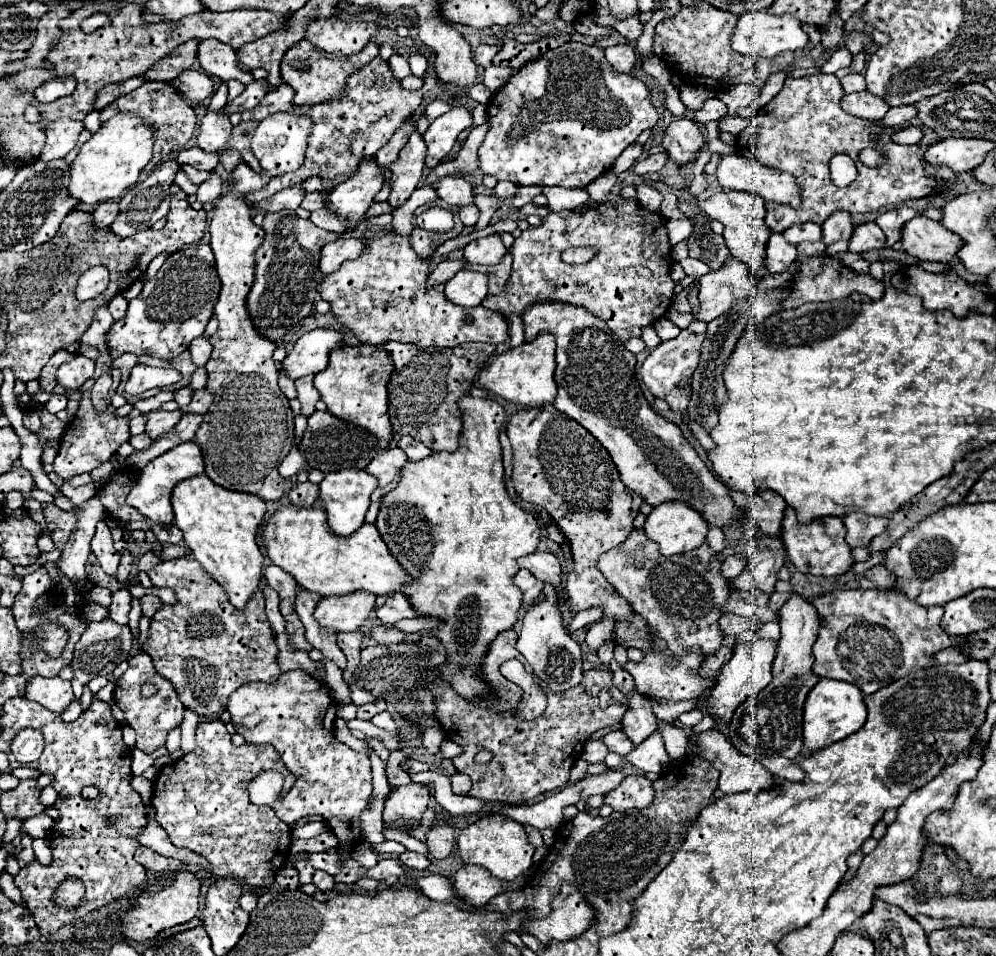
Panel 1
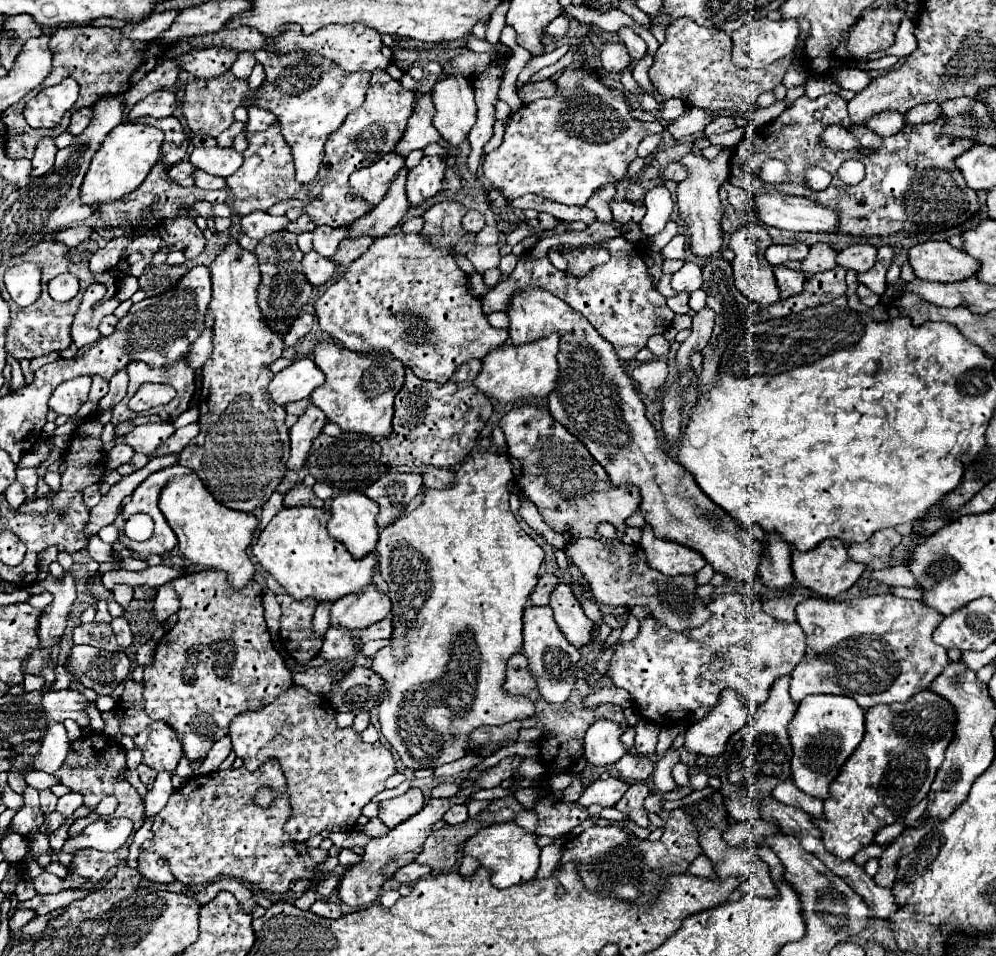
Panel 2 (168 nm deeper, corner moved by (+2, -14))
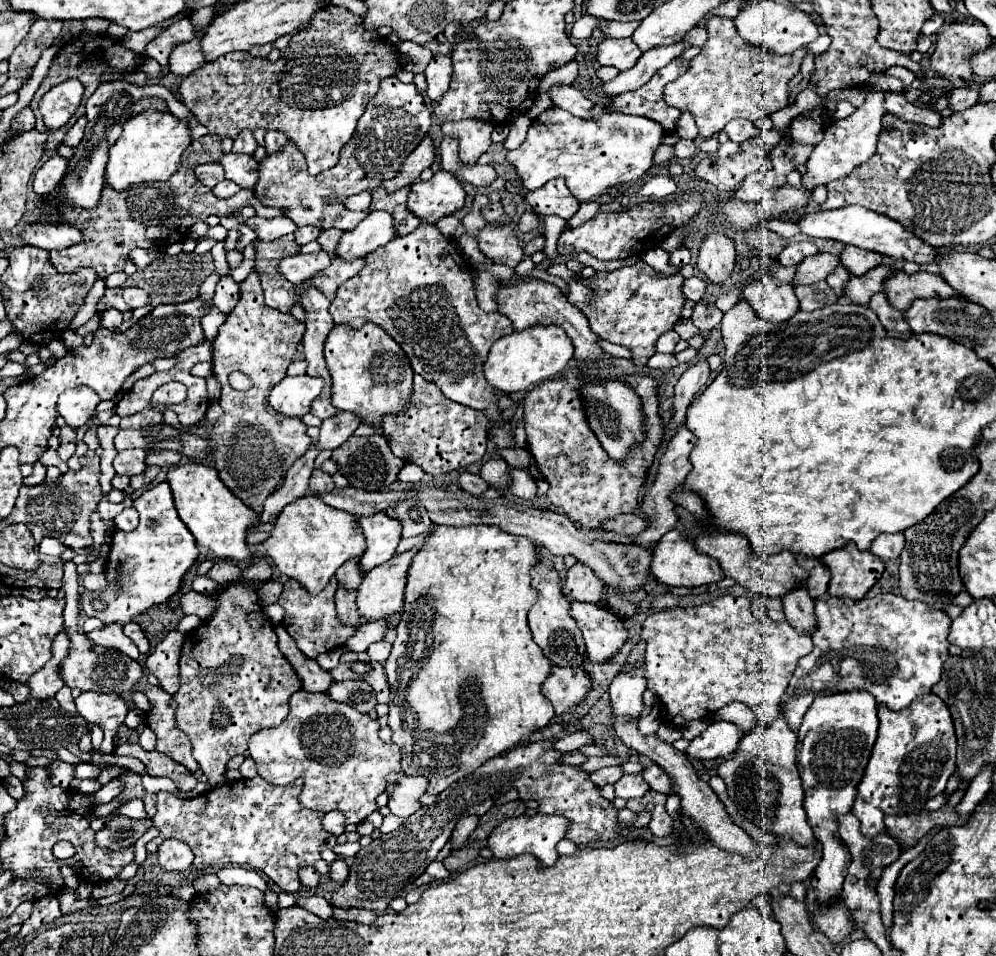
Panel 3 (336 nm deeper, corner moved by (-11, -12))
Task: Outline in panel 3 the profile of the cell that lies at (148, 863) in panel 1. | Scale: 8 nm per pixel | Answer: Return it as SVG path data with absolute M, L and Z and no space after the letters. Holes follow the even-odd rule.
M166 839L160 847L158 847L158 865L164 871L186 871L192 865L192 851L186 843L178 841L178 839Z

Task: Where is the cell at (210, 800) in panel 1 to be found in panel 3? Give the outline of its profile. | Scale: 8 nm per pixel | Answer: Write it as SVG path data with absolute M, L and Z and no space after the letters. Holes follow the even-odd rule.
M258 775L254 779L220 785L192 799L180 799L162 791L158 793L158 811L152 817L160 835L152 839L146 849L148 853L154 853L164 839L180 839L192 849L192 867L198 871L222 869L228 865L246 867L262 871L282 891L294 893L302 885L298 877L302 867L314 867L320 875L328 873L330 865L320 857L320 853L336 845L336 837L320 823L324 813L300 807L300 791L300 779L290 785L276 787Z

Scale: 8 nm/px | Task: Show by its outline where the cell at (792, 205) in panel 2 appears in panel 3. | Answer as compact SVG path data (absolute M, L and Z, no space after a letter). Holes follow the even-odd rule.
M846 205L846 207L830 209L830 211L822 209L822 211L816 211L816 213L802 215L798 219L798 227L808 237L836 239L836 241L842 241L846 245L856 245L860 249L868 249L868 251L876 251L876 253L882 253L882 255L890 255L894 259L916 261L920 265L934 263L934 257L936 257L936 251L930 245L926 245L916 235L904 231L904 227L898 221L888 219L888 217L884 217L880 213L874 213L870 209L862 209L860 205Z

